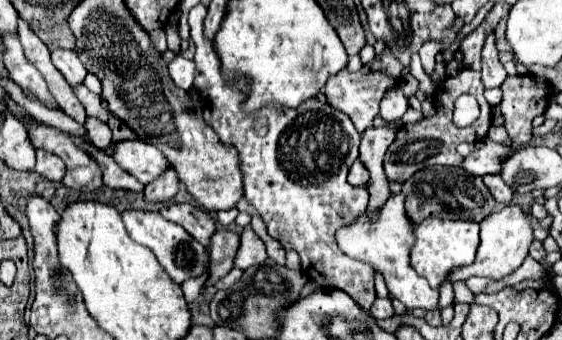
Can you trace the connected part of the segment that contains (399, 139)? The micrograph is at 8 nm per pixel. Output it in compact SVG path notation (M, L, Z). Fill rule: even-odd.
M462 69L458 77L446 77L438 89L444 89L438 99L436 99L436 115L430 117L430 119L422 119L418 123L408 123L408 125L402 125L396 133L396 139L392 141L392 145L388 147L386 151L386 157L384 157L384 171L386 171L386 177L388 179L394 179L394 181L406 181L408 177L412 177L412 173L424 169L424 167L432 167L432 165L456 165L460 167L462 159L460 159L460 153L456 151L456 145L458 143L474 143L474 141L480 141L486 137L488 133L488 127L492 123L492 115L490 115L490 105L488 101L482 97L482 91L484 91L484 85L480 81L480 73L472 71L472 69ZM460 93L474 93L478 95L478 103L480 103L480 117L470 125L470 127L464 127L464 129L458 129L454 127L452 123L452 109L454 109L454 101L460 97Z

